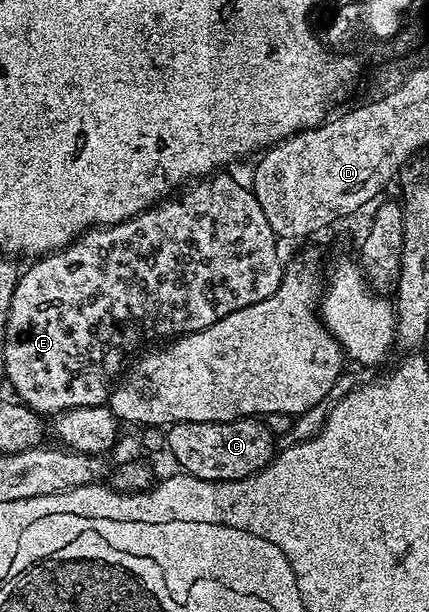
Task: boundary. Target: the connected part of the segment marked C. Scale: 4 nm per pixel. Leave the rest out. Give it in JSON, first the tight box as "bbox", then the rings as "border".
{"bbox":[167,417,278,481],"border":[[[242,417],[239,421],[211,421],[194,423],[183,421],[169,425],[167,452],[181,465],[183,472],[203,481],[241,481],[271,463],[278,449],[277,438],[272,436],[263,420]]]}

